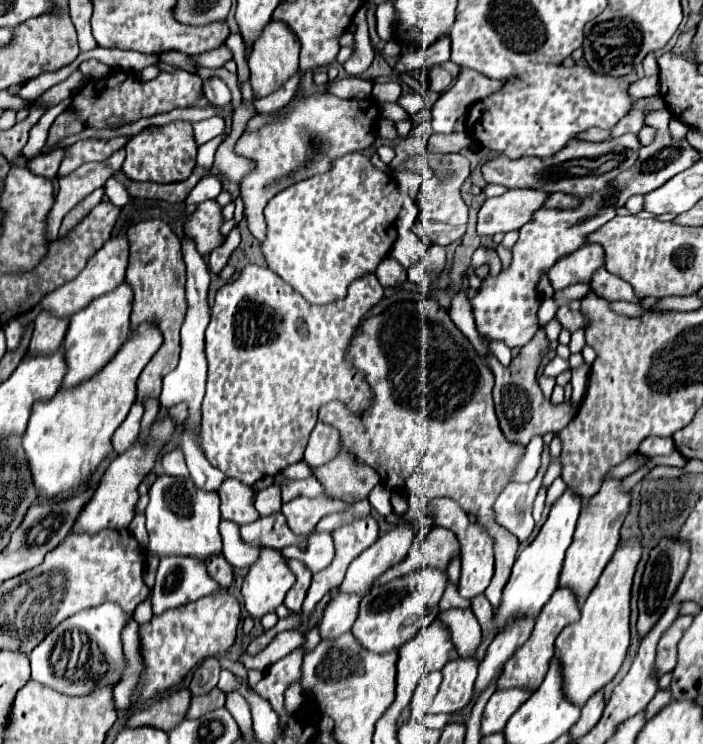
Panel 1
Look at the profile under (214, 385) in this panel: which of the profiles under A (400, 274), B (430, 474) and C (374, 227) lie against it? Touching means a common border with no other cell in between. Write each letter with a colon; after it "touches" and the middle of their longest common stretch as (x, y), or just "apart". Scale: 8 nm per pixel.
A: touches (379, 282)
B: touches (364, 377)
C: touches (304, 297)

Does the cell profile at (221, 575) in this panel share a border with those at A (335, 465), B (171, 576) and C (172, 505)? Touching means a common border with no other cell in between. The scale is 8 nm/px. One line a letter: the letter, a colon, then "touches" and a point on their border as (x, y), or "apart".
A: apart
B: touches (211, 577)
C: touches (213, 555)

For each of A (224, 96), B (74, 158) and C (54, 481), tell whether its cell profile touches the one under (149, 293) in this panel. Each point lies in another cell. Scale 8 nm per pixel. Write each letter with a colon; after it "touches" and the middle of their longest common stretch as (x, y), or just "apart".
A: apart
B: apart
C: touches (152, 356)

